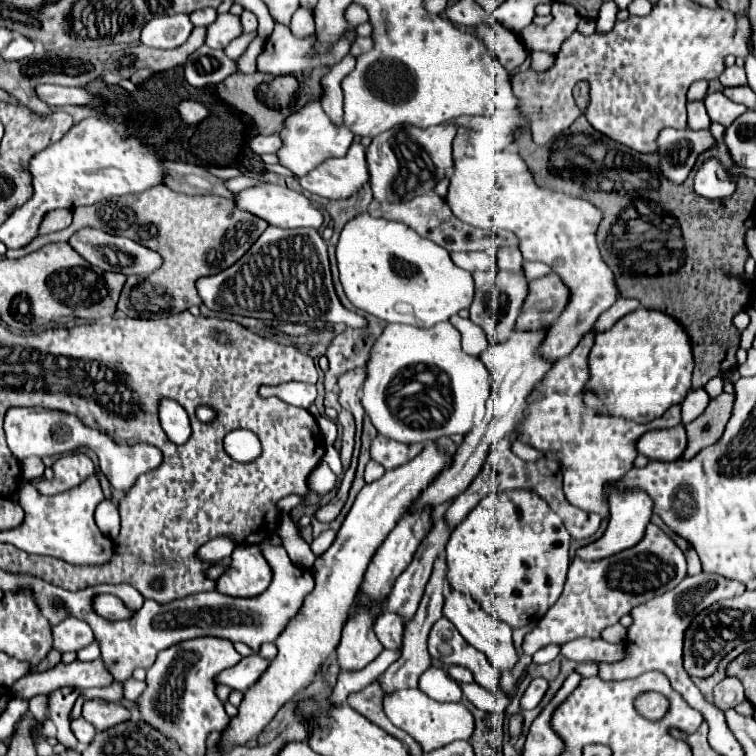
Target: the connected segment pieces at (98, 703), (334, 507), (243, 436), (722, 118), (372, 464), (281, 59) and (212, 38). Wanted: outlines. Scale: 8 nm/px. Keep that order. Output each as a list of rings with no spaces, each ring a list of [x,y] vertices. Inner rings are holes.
[[[90,699],[82,707],[82,717],[90,721],[96,727],[96,731],[104,731],[108,727],[114,727],[116,723],[128,721],[130,711],[122,705],[114,705],[102,699]]]
[[[344,483],[344,485],[340,487],[340,491],[336,493],[336,497],[334,497],[330,503],[326,503],[326,505],[322,505],[322,507],[316,509],[314,519],[336,519],[338,513],[340,513],[340,509],[342,509],[344,503],[346,503],[348,489],[350,489],[350,483]]]
[[[236,429],[224,437],[226,453],[238,463],[250,463],[260,457],[260,441],[252,431]]]
[[[708,93],[704,97],[704,105],[706,105],[706,111],[708,111],[712,123],[720,123],[724,127],[732,125],[734,119],[738,119],[746,111],[746,107],[730,101],[722,93]]]
[[[370,459],[370,461],[368,461],[368,465],[366,465],[366,473],[364,473],[366,483],[372,483],[372,481],[380,479],[384,473],[386,473],[386,469],[384,469],[380,463],[376,463],[374,459]]]
[[[276,25],[272,35],[272,43],[266,43],[262,53],[256,59],[256,69],[260,73],[272,73],[272,75],[294,75],[302,69],[308,67],[318,67],[318,65],[334,65],[338,59],[342,59],[350,43],[356,39],[356,33],[350,31],[346,33],[330,53],[326,55],[314,55],[312,45],[314,45],[314,35],[306,39],[296,39],[288,27]]]
[[[224,13],[208,25],[206,45],[212,49],[224,49],[226,43],[230,43],[238,35],[242,35],[242,25],[238,23],[238,17],[234,17],[232,13]]]

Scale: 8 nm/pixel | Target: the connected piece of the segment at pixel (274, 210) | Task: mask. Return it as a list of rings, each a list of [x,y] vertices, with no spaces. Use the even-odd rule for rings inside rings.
[[[260,183],[254,187],[246,187],[240,193],[234,195],[234,205],[242,211],[248,211],[260,219],[264,219],[268,225],[282,227],[282,229],[296,229],[296,227],[314,227],[318,229],[324,221],[322,213],[302,195],[288,187],[280,187],[274,183]]]

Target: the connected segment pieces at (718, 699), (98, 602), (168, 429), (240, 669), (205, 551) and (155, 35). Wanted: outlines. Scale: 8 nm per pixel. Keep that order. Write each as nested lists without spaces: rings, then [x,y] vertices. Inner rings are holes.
[[[726,677],[726,679],[722,679],[722,681],[714,687],[714,703],[716,703],[716,707],[720,707],[722,711],[734,709],[734,707],[738,707],[738,705],[744,703],[744,701],[746,701],[746,697],[744,697],[742,683],[740,683],[736,677]]]
[[[98,595],[94,599],[94,611],[110,621],[118,621],[118,619],[128,619],[132,617],[136,611],[126,607],[126,603],[122,603],[122,599],[114,597],[114,595]]]
[[[162,397],[158,401],[158,417],[160,417],[160,425],[164,429],[164,433],[168,435],[168,439],[176,445],[182,445],[186,443],[192,433],[192,427],[190,427],[190,419],[188,419],[188,413],[182,409],[182,405],[174,399],[168,399],[168,397]]]
[[[252,653],[250,657],[244,657],[238,665],[228,667],[222,673],[218,673],[216,683],[218,685],[228,685],[228,687],[244,693],[252,683],[256,683],[260,679],[260,675],[264,673],[266,667],[268,667],[268,661],[258,657],[256,653]]]
[[[218,537],[218,539],[212,539],[206,545],[202,545],[196,551],[196,557],[204,563],[218,563],[218,561],[230,557],[234,547],[236,547],[236,543],[230,541],[230,537]]]
[[[158,15],[144,25],[140,43],[154,49],[174,49],[188,39],[192,27],[188,15]]]

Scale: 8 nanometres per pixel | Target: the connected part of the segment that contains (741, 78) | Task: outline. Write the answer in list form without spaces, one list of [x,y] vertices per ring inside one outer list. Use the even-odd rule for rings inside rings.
[[[732,65],[732,67],[726,67],[724,73],[720,75],[720,83],[724,87],[738,87],[738,85],[746,85],[746,73],[744,69]]]

